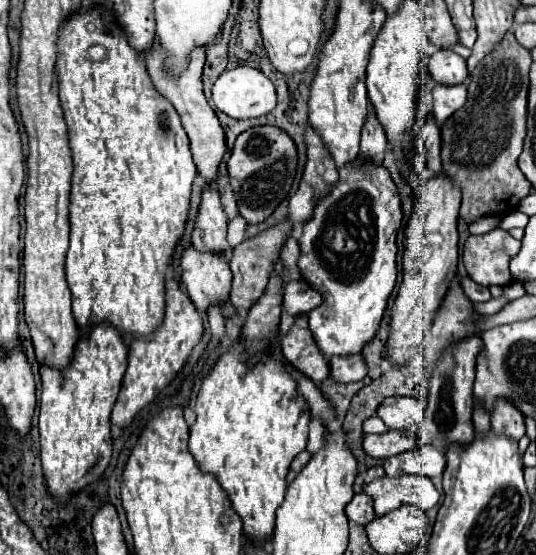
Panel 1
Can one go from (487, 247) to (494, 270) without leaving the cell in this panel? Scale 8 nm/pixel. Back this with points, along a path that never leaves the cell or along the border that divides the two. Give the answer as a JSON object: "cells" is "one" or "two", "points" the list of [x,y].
{"cells":"one","points":[[487,259]]}

